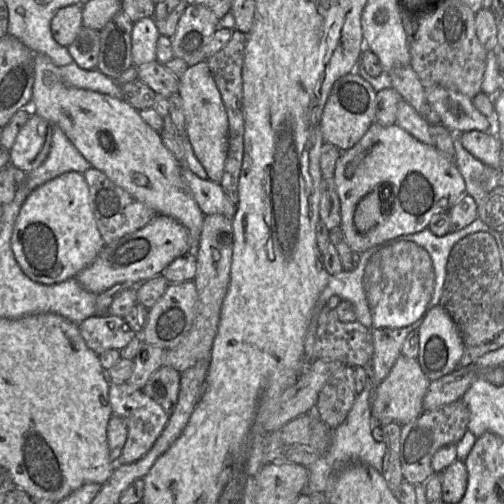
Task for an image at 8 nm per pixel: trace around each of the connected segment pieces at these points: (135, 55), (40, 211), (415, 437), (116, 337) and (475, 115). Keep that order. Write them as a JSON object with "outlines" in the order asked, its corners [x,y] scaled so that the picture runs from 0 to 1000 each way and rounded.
{"outlines":[[[[288,34],[264,46],[260,69],[264,131],[310,121],[315,71],[306,34]]],[[[131,341],[69,373],[30,437],[22,494],[46,542],[67,560],[119,562],[181,526],[208,482],[181,411],[175,365],[163,343]]],[[[917,792],[879,804],[861,813],[841,815],[821,835],[798,843],[794,865],[794,913],[802,950],[823,962],[843,958],[861,938],[855,917],[859,903],[879,885],[907,881],[929,853],[933,815]]],[[[192,623],[155,643],[171,685],[192,704],[216,692],[238,694],[270,665],[240,627]]],[[[877,171],[843,173],[847,202],[869,224],[873,246],[895,262],[968,262],[972,246],[929,190]]]]}

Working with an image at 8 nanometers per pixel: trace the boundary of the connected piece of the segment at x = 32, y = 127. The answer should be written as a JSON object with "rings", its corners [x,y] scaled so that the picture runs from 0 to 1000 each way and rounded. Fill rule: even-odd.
{"rings":[[[65,222],[18,298],[20,327],[52,343],[75,333],[97,306],[103,252],[103,244]]]}

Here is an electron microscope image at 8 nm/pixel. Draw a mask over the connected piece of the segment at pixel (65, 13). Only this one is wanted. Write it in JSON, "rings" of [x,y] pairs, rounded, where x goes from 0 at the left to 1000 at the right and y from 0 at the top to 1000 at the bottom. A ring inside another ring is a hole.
{"rings":[[[159,8],[119,16],[99,46],[107,79],[127,93],[135,93],[149,79],[163,54],[163,12]]]}

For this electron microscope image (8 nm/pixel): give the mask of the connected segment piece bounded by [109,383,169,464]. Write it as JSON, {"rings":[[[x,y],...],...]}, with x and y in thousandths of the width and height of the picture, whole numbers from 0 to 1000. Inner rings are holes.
{"rings":[[[252,760],[216,764],[216,798],[224,821],[240,827],[252,847],[252,869],[242,889],[240,901],[232,913],[232,921],[254,921],[282,909],[302,887],[310,871],[323,855],[335,825],[325,817],[315,802],[290,786],[278,772],[266,772]]]}

